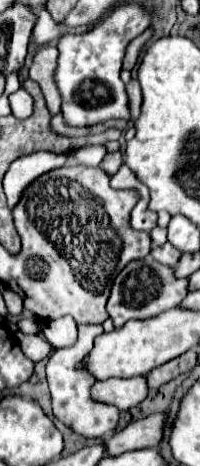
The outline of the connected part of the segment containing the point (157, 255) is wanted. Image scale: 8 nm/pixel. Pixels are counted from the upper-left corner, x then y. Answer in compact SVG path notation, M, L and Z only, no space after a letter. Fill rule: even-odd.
M167 241L167 243L163 243L161 247L155 247L155 249L151 251L151 255L153 255L153 259L159 261L159 263L175 267L175 265L179 263L179 257L181 257L183 253L179 253L179 249L175 249L175 247Z

